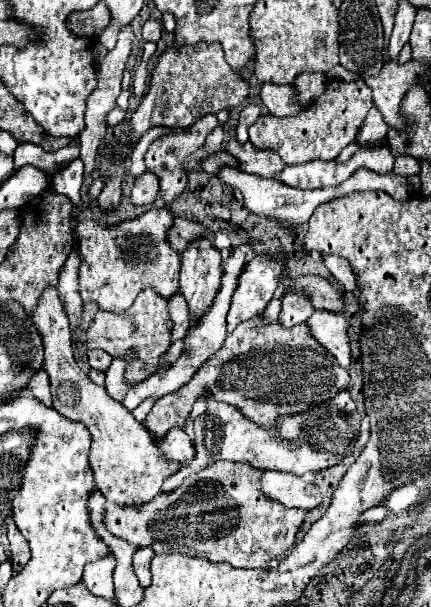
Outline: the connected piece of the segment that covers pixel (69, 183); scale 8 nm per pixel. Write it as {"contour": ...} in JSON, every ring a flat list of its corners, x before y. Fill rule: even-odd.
{"contour":[[80,158,72,161,67,168,64,168,54,174,51,183,51,189,56,194,66,195,70,198,73,205,79,207,82,205,80,195,81,185,83,183,84,166]]}

